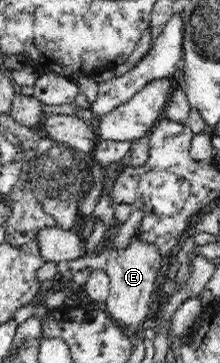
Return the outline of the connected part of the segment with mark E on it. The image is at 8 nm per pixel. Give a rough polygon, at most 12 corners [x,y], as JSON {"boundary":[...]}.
{"boundary":[[136,232],[115,251],[56,262],[58,279],[86,267],[109,277],[106,313],[135,343],[167,261]]}

